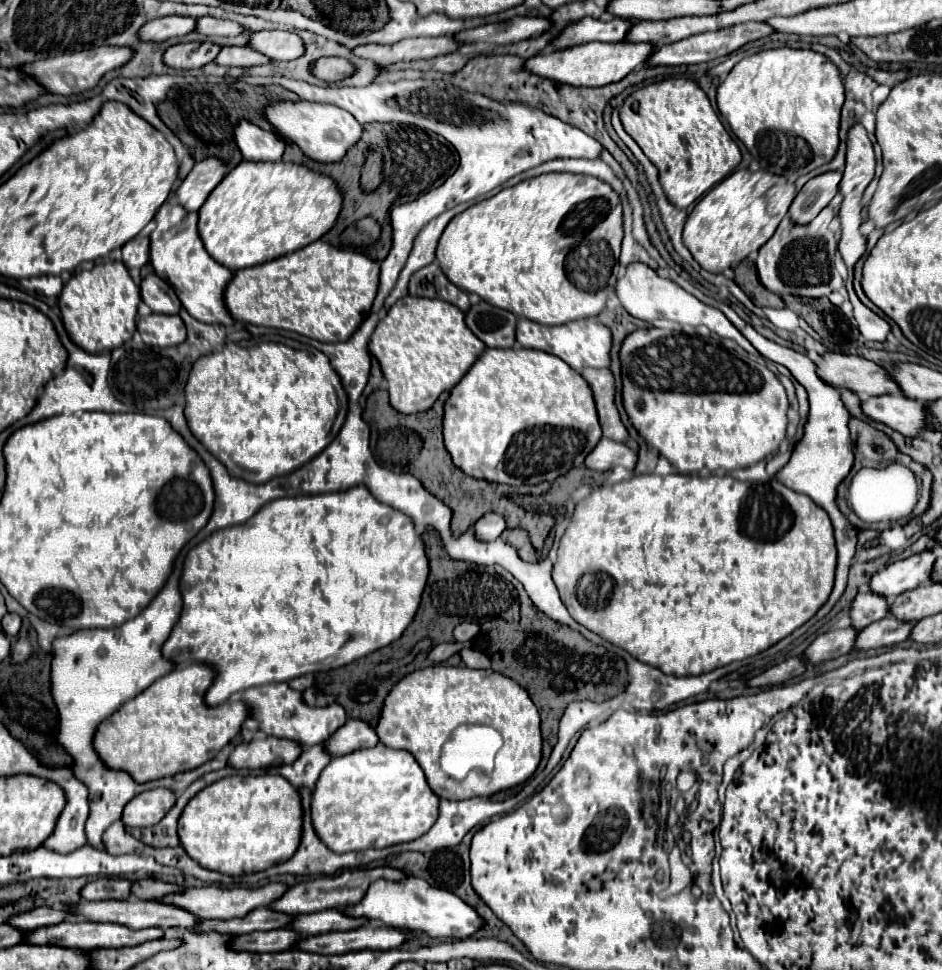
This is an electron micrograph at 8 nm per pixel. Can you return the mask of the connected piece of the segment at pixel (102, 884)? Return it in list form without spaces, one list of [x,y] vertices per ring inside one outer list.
[[[99,878],[81,890],[83,900],[125,900],[129,898],[127,878]]]

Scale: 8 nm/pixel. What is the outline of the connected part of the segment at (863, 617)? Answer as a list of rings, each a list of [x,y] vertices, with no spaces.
[[[857,594],[851,602],[851,628],[863,630],[871,622],[881,620],[883,616],[887,616],[887,606],[889,604],[883,602],[883,598],[875,598],[875,594]]]

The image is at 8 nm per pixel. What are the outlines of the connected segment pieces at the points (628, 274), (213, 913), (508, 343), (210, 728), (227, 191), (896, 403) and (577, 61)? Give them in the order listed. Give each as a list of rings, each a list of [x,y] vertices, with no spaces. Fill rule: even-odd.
[[[633,262],[627,266],[625,270],[625,276],[617,280],[617,298],[621,302],[621,306],[633,316],[633,318],[639,318],[639,320],[647,320],[647,322],[653,322],[655,318],[667,318],[667,320],[673,320],[673,322],[681,322],[681,324],[689,324],[689,326],[707,326],[709,330],[717,332],[719,336],[723,338],[731,338],[735,340],[743,350],[747,350],[749,354],[757,354],[757,350],[747,342],[747,338],[735,328],[731,326],[731,322],[725,318],[723,312],[703,304],[701,300],[697,300],[695,296],[691,296],[689,292],[685,292],[681,286],[677,286],[675,282],[667,280],[667,278],[659,278],[655,270],[651,270],[647,264],[641,264],[641,262]]]
[[[267,884],[263,888],[219,888],[219,886],[203,886],[203,888],[187,888],[183,892],[175,892],[175,894],[167,894],[163,898],[159,898],[157,902],[165,902],[177,908],[183,908],[187,912],[191,912],[197,918],[217,918],[217,920],[227,920],[227,918],[239,918],[243,914],[249,914],[251,910],[259,908],[259,906],[267,906],[269,902],[273,902],[275,898],[279,898],[283,892],[287,890],[285,884]]]
[[[479,302],[469,308],[465,322],[489,348],[513,348],[515,344],[515,316],[507,310]]]
[[[193,662],[189,666],[171,670],[169,674],[155,680],[141,694],[137,694],[135,698],[125,702],[117,712],[113,712],[109,718],[105,718],[95,730],[93,748],[95,748],[97,756],[101,758],[101,762],[105,762],[107,768],[127,772],[137,784],[145,784],[145,782],[151,782],[157,778],[165,778],[165,776],[173,776],[173,774],[179,774],[185,770],[193,770],[193,768],[205,764],[207,760],[211,760],[239,732],[241,724],[249,718],[247,708],[241,700],[239,702],[225,702],[215,708],[205,706],[203,694],[211,686],[213,678],[215,678],[215,672],[211,666],[201,664],[201,662]]]
[[[239,162],[231,168],[225,178],[207,196],[205,204],[199,208],[197,230],[209,256],[229,270],[249,268],[273,258],[295,252],[307,242],[319,240],[337,220],[341,210],[341,194],[337,184],[323,174],[305,170],[305,166],[291,162]]]
[[[883,394],[861,400],[861,410],[875,422],[881,422],[905,436],[925,434],[923,404],[917,404],[901,394]]]
[[[587,42],[579,44],[567,50],[547,50],[539,52],[523,62],[523,68],[531,74],[551,78],[557,82],[567,82],[571,86],[603,86],[617,82],[625,78],[631,70],[643,66],[647,56],[651,54],[651,46],[639,46],[639,44],[627,44],[627,42],[617,42],[617,44],[605,44],[605,42]]]

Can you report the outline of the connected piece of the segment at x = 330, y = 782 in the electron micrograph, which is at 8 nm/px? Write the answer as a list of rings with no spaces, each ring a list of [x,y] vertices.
[[[377,744],[337,756],[323,768],[311,796],[311,822],[319,840],[343,854],[419,838],[433,826],[437,806],[439,798],[427,786],[415,758],[407,750]]]

